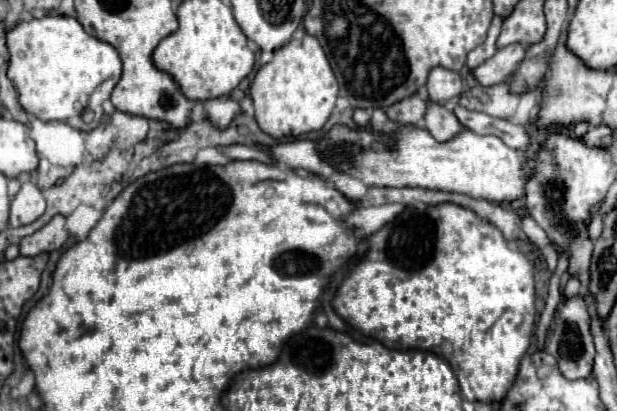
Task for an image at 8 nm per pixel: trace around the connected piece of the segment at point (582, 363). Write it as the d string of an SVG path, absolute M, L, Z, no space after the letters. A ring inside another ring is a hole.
M572 296L572 298L562 298L554 320L550 322L550 328L546 332L546 346L544 350L548 354L552 354L558 360L558 368L562 372L564 378L568 380L578 380L578 378L588 378L592 374L592 366L594 366L594 336L590 330L590 312L586 308L586 300L584 296Z

